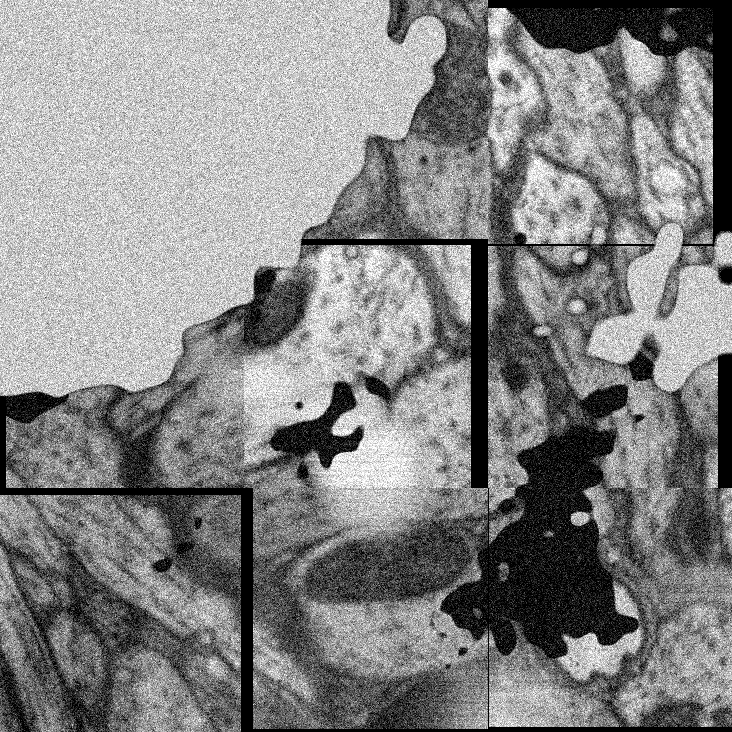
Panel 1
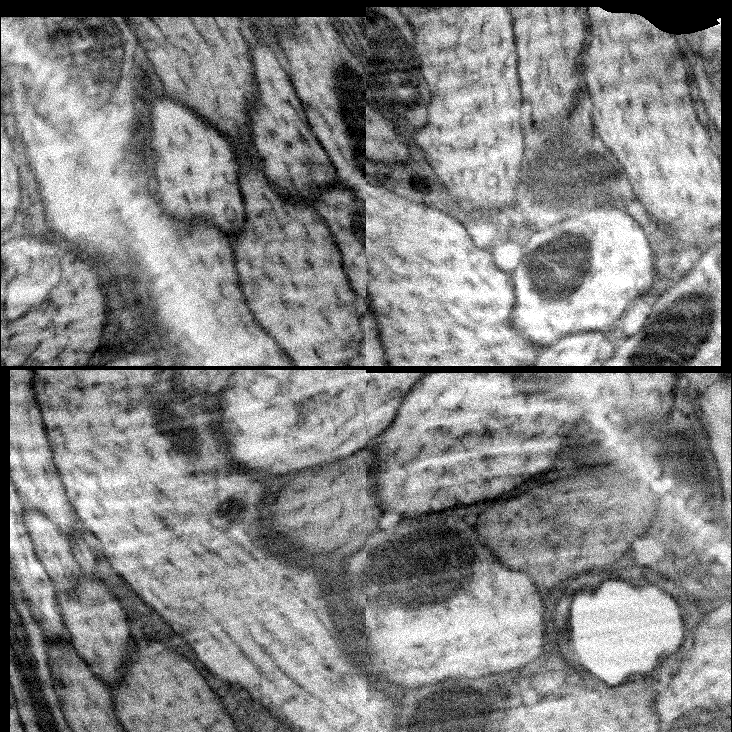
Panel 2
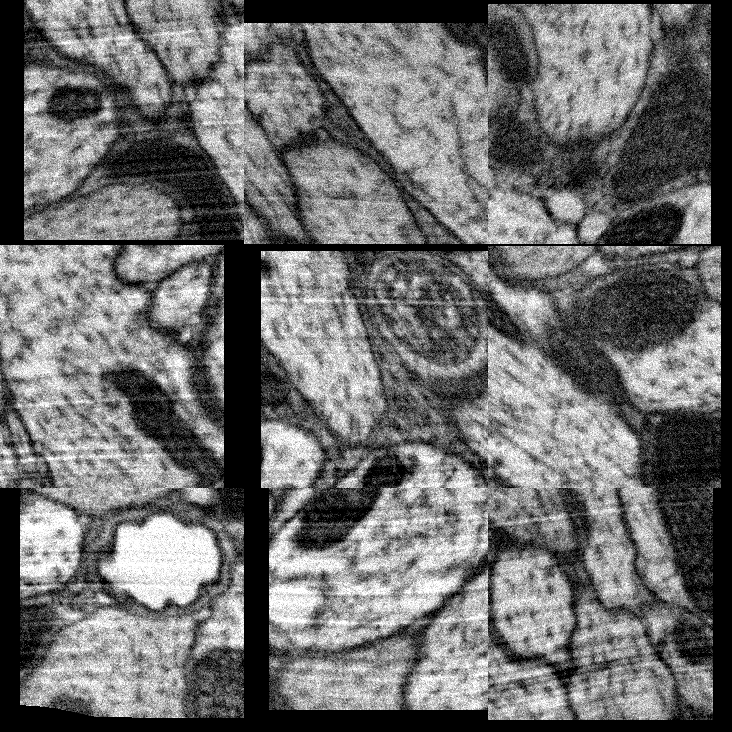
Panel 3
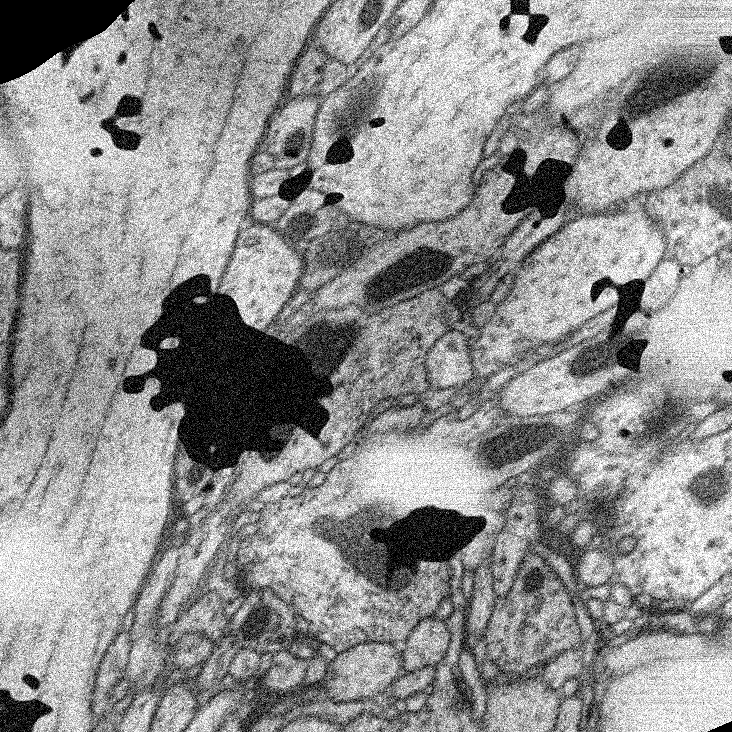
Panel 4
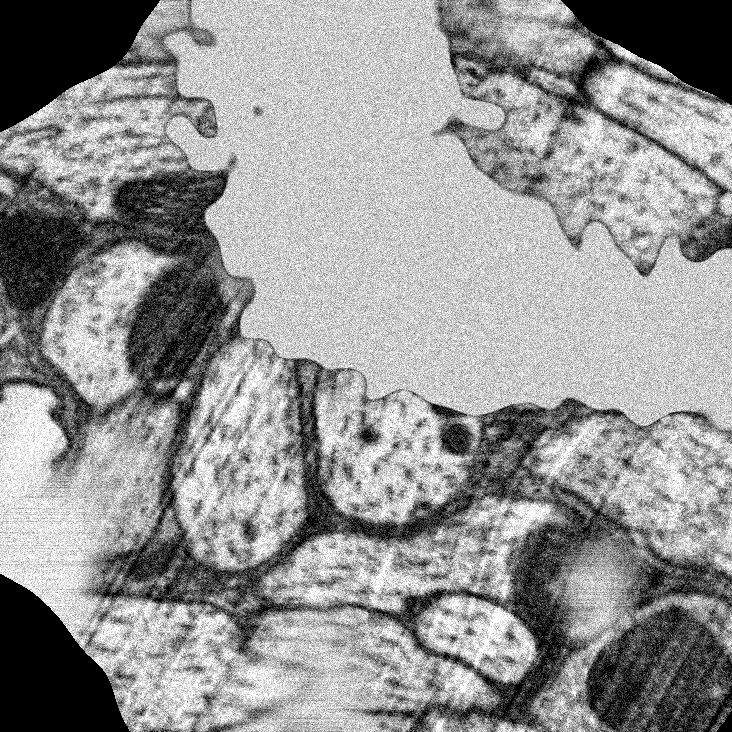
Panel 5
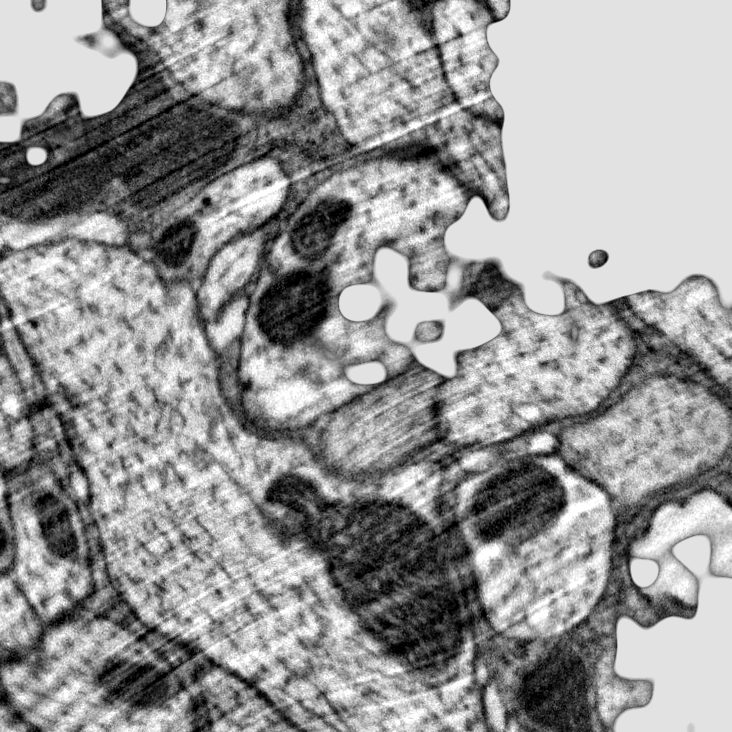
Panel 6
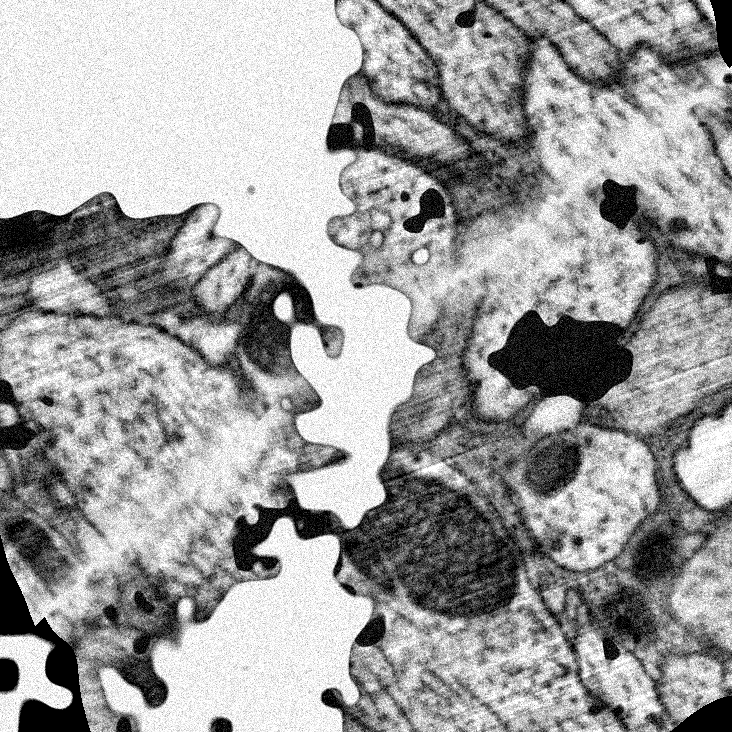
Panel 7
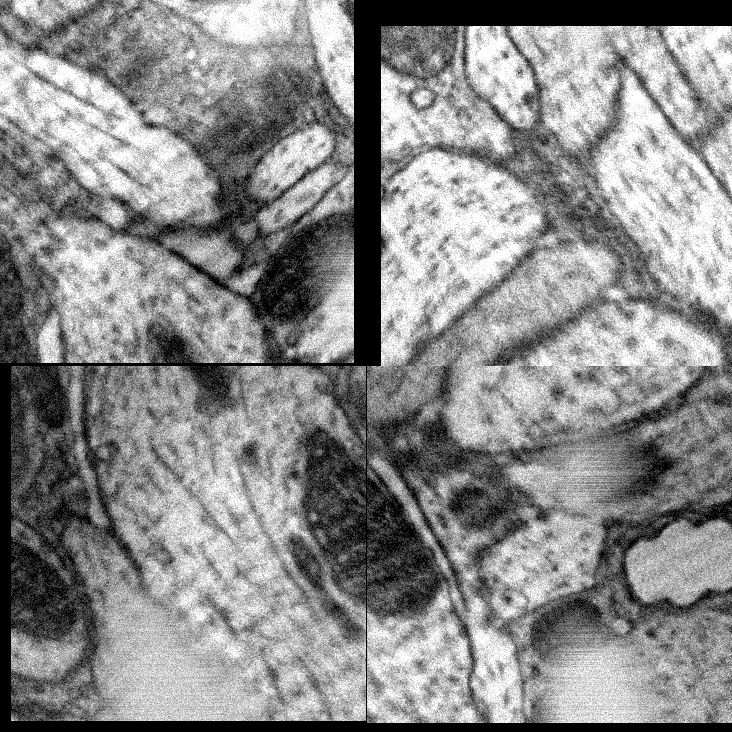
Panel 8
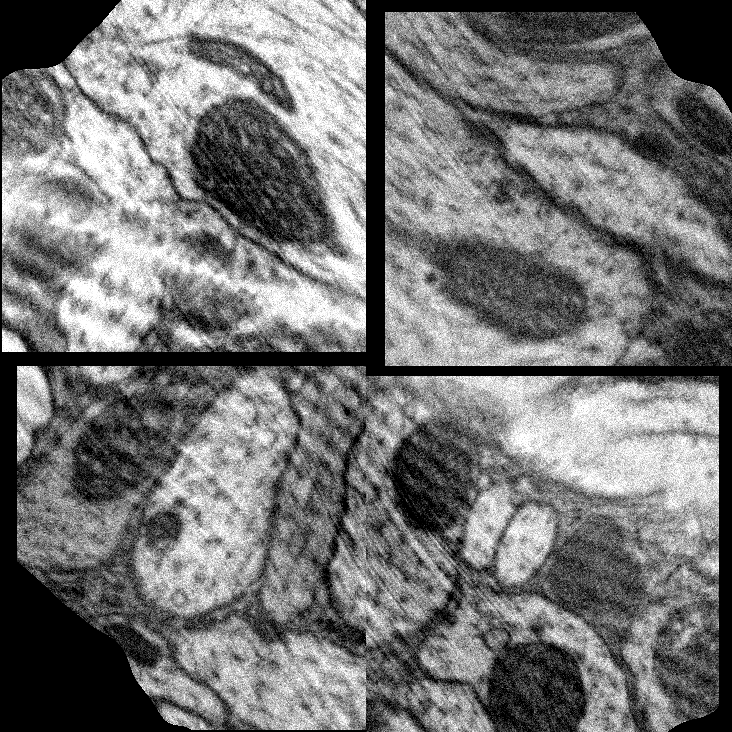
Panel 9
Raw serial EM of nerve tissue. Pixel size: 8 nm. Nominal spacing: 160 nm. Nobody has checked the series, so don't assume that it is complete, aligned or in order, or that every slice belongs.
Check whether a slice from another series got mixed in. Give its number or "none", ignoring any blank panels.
4

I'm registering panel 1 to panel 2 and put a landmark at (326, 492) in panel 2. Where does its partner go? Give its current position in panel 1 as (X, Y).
(276, 481)

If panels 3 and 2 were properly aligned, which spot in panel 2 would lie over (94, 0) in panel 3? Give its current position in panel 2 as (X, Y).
(186, 249)

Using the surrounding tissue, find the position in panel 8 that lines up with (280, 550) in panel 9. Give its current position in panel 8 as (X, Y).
(606, 293)

